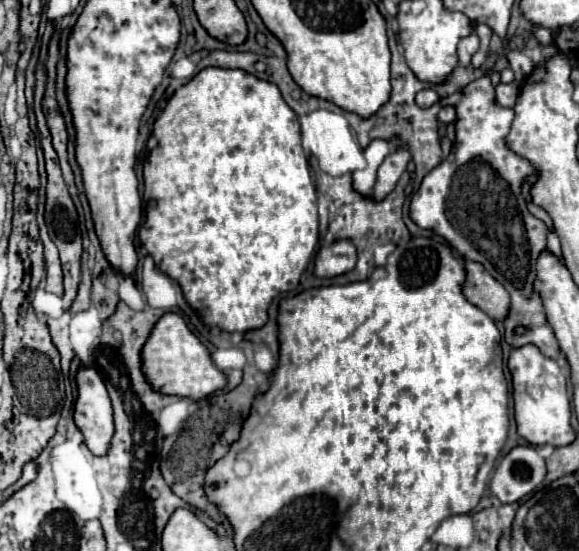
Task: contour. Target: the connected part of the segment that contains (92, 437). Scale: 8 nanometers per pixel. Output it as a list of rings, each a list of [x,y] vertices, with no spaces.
[[[94,368],[78,370],[78,400],[74,422],[84,434],[84,444],[96,456],[106,456],[114,436],[114,414],[108,390]]]

